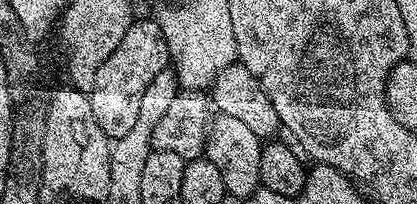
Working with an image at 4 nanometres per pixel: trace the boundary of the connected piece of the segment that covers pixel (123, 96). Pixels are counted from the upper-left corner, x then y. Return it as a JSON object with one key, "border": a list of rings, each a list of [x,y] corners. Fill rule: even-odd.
{"border":[[[135,19],[128,31],[124,31],[124,39],[120,39],[116,51],[100,63],[100,71],[96,71],[96,79],[88,90],[92,115],[96,115],[96,123],[100,123],[100,131],[104,131],[106,137],[113,139],[125,135],[135,125],[140,112],[140,98],[148,83],[168,67],[170,60],[168,43],[157,20]]]}

